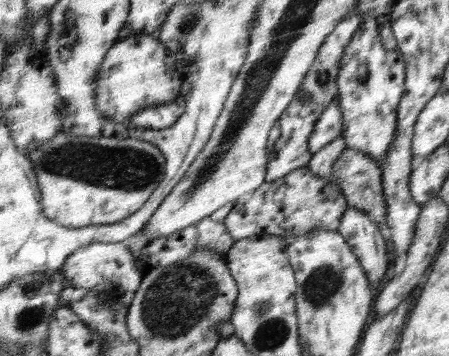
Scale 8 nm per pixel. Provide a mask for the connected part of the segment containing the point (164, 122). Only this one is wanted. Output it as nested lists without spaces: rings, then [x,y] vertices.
[[[179,95],[176,100],[166,105],[159,105],[154,112],[137,114],[128,122],[136,128],[151,128],[152,130],[162,130],[172,126],[185,111],[185,100]]]

